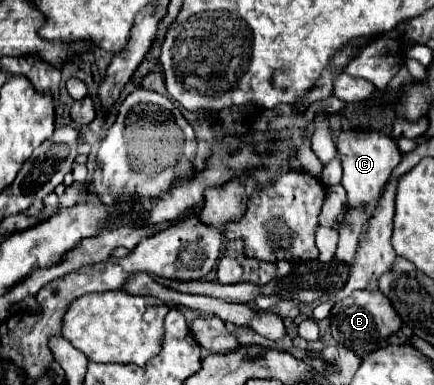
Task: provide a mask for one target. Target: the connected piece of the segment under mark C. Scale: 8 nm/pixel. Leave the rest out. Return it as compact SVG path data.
M342 116L342 126L344 130L338 134L336 148L342 158L342 168L344 168L342 186L348 192L348 208L354 210L360 206L376 204L384 194L392 170L402 160L402 154L390 136L384 136L380 132L358 132L348 124L346 116Z

